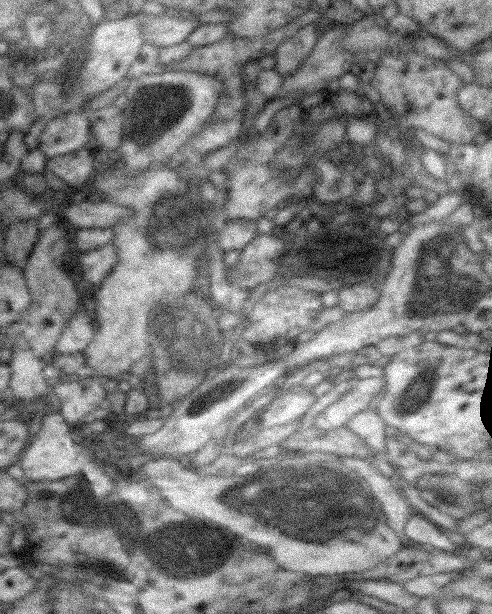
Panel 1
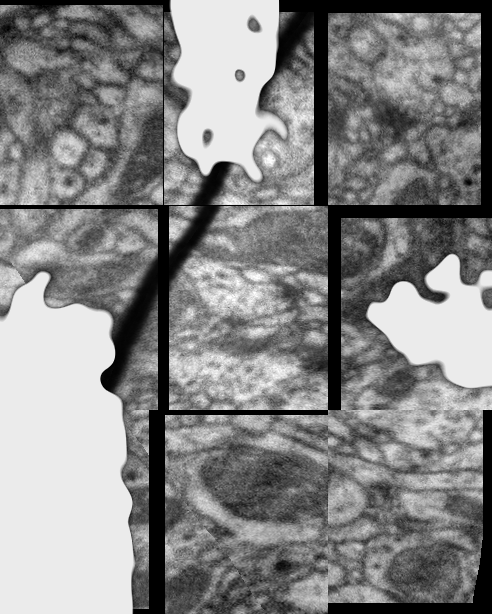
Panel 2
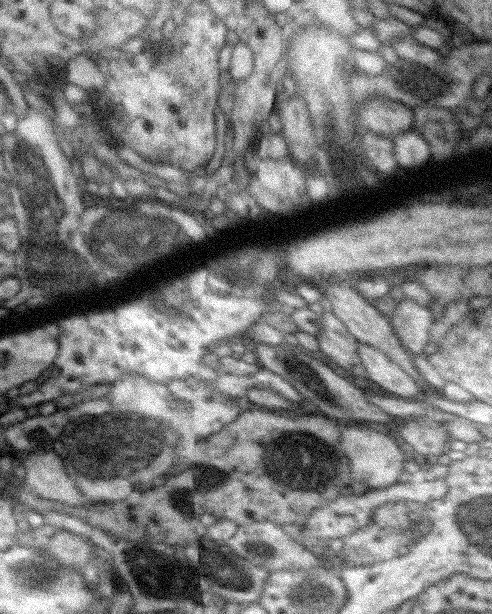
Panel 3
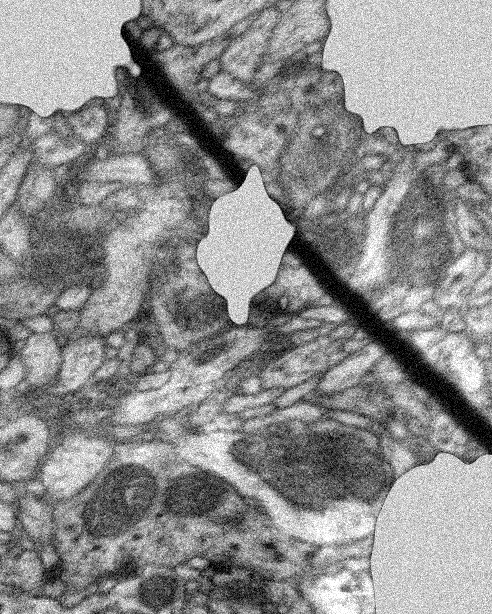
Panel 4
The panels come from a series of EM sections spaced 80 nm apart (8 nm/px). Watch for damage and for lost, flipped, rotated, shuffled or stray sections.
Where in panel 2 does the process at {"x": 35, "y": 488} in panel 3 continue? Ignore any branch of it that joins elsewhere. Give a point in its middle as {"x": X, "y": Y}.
{"x": 344, "y": 500}

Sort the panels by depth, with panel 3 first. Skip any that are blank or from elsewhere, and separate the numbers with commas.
3, 2, 4, 1

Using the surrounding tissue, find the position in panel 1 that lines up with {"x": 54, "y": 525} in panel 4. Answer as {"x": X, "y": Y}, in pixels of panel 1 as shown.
{"x": 30, "y": 506}

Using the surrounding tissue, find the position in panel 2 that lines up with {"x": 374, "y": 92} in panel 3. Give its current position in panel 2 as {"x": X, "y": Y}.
{"x": 105, "y": 117}

